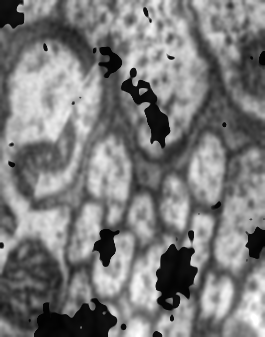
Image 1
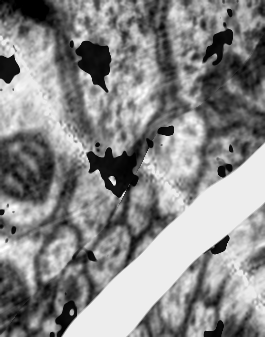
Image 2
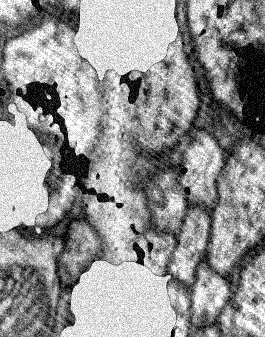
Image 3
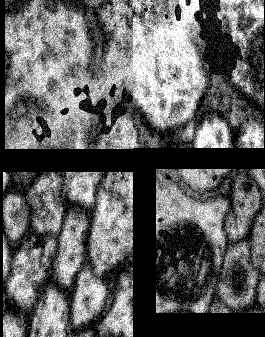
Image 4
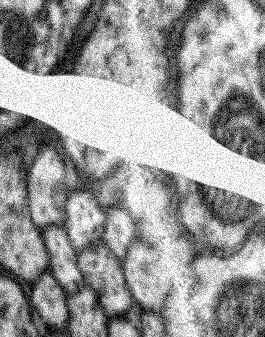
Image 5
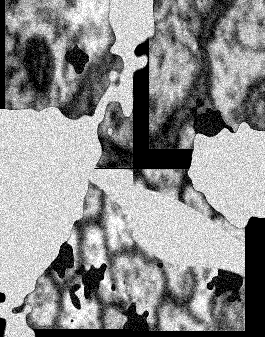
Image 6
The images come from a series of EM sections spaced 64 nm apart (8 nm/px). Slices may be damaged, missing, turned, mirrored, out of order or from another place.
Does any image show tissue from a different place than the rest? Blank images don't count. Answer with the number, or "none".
none

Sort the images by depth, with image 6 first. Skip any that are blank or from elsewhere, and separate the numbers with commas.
6, 5, 4, 3, 2, 1

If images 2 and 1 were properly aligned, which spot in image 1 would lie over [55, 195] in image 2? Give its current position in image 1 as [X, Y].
[76, 166]

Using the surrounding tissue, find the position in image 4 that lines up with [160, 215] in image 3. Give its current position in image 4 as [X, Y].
[40, 221]

